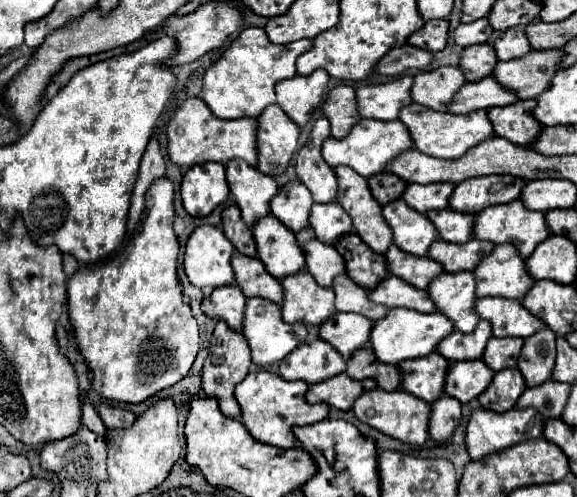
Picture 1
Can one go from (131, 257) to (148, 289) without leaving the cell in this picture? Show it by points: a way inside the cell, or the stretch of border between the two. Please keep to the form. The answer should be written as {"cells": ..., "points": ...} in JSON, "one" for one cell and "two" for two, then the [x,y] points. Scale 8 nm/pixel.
{"cells":"one","points":[[152,283]]}

